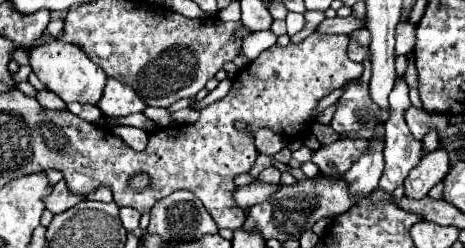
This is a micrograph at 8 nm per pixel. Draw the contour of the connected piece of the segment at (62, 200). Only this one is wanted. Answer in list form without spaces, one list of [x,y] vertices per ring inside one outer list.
[[[62,180],[62,182],[58,182],[58,184],[54,186],[52,194],[44,198],[44,204],[46,204],[46,208],[48,208],[52,214],[60,214],[60,212],[66,212],[68,208],[76,206],[82,198],[84,198],[84,196],[72,194],[72,192],[68,190],[66,182]]]

